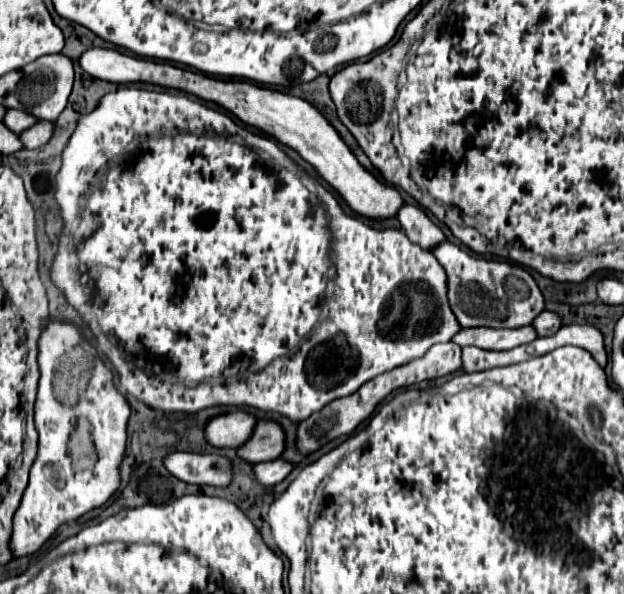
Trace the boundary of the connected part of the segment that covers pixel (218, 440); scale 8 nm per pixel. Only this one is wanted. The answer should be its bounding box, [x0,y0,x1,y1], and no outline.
[207,411,257,447]

